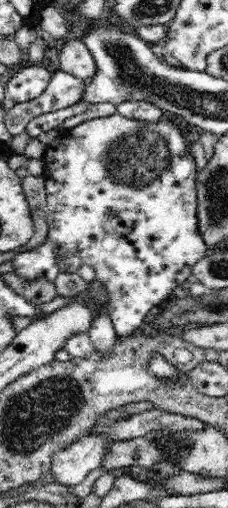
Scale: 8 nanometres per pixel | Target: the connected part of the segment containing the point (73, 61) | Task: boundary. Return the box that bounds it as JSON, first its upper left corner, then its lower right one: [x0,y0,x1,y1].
[57,40,96,80]

